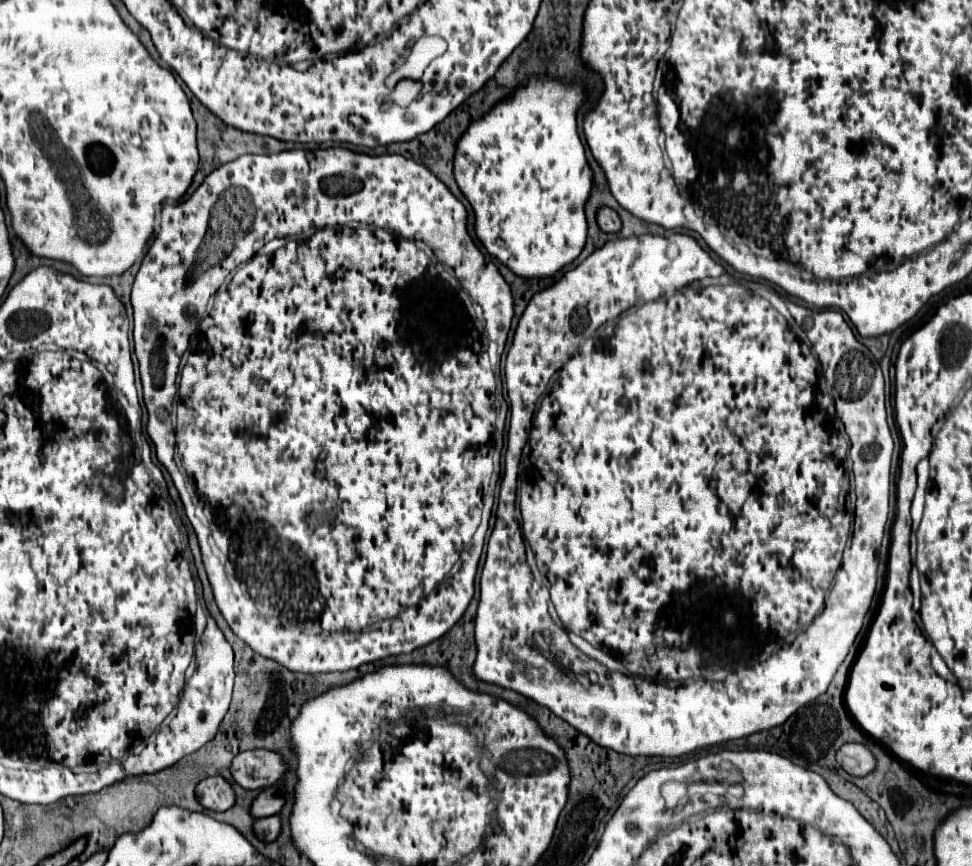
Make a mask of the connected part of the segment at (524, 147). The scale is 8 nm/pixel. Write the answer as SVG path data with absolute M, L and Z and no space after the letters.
M531 79L525 89L519 89L513 97L509 97L509 99L501 101L499 105L495 105L483 119L473 121L469 125L469 129L465 131L465 135L457 143L455 179L457 179L457 185L463 191L463 195L473 205L475 233L481 239L483 247L489 251L489 255L493 255L495 259L505 263L511 271L515 271L521 277L549 277L549 275L555 275L559 269L563 269L573 259L577 259L577 255L581 253L581 249L585 245L587 221L585 221L583 207L585 207L585 201L587 201L589 191L591 191L591 169L585 161L585 149L579 141L577 121L575 121L575 113L577 113L577 107L581 105L581 101L583 101L583 89L579 85L563 85L563 83L557 83L557 81L551 81L551 79Z

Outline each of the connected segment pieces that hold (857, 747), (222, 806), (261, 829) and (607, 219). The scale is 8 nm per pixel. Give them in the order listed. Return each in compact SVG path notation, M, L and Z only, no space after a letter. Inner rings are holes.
M845 743L837 751L837 763L855 777L865 777L875 767L875 757L861 743Z
M207 777L195 787L197 801L209 811L227 811L235 803L231 785L223 777Z
M271 815L271 817L263 817L259 821L253 823L253 831L255 831L255 837L265 841L265 843L271 843L277 839L279 831L281 831L281 821L277 815Z
M601 207L597 211L597 225L605 233L617 233L621 229L621 219L619 219L619 215L613 209Z

